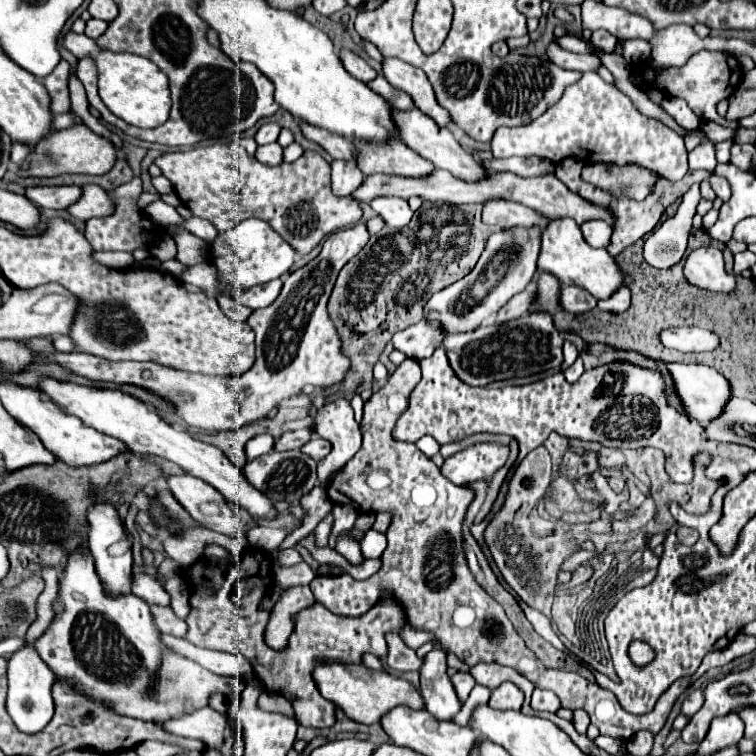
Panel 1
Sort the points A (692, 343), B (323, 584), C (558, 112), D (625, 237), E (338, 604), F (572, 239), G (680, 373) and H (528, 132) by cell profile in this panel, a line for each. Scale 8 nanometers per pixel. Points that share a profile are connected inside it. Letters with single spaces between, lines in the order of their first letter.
A
B E
C H
D
F
G

